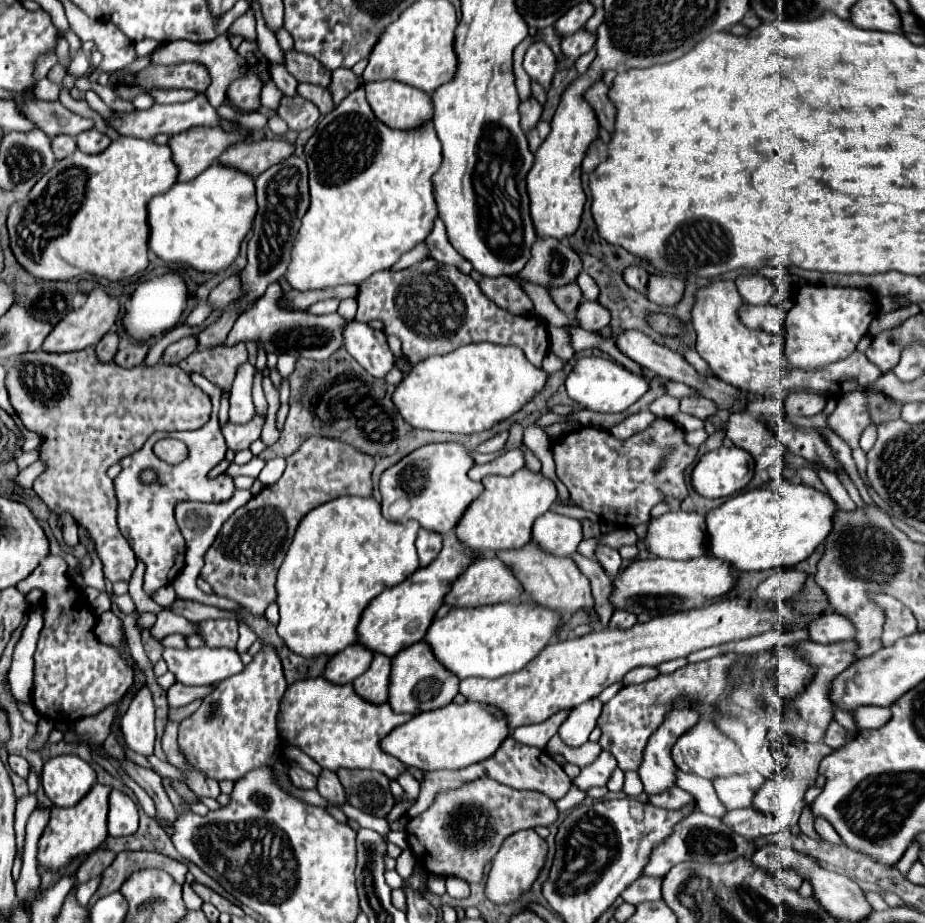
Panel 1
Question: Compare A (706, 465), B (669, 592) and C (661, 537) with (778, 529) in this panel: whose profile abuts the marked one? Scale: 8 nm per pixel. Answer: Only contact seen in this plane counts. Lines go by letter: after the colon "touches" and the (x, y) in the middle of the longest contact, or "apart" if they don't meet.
A: touches (734, 493)
B: touches (725, 560)
C: touches (706, 533)

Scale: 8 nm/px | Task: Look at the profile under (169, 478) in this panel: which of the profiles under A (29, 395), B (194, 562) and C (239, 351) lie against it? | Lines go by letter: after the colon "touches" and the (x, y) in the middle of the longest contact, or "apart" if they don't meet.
A: touches (180, 430)
B: touches (181, 531)
C: touches (208, 380)

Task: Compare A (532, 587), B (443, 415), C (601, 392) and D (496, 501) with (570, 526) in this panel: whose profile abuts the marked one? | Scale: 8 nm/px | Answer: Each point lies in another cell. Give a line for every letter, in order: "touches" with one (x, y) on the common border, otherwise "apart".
A: touches (548, 550)
B: apart
C: apart
D: touches (535, 520)

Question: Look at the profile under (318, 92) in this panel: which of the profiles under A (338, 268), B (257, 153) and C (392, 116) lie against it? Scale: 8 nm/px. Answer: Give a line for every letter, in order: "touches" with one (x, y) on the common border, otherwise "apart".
A: touches (328, 112)
B: apart
C: apart

